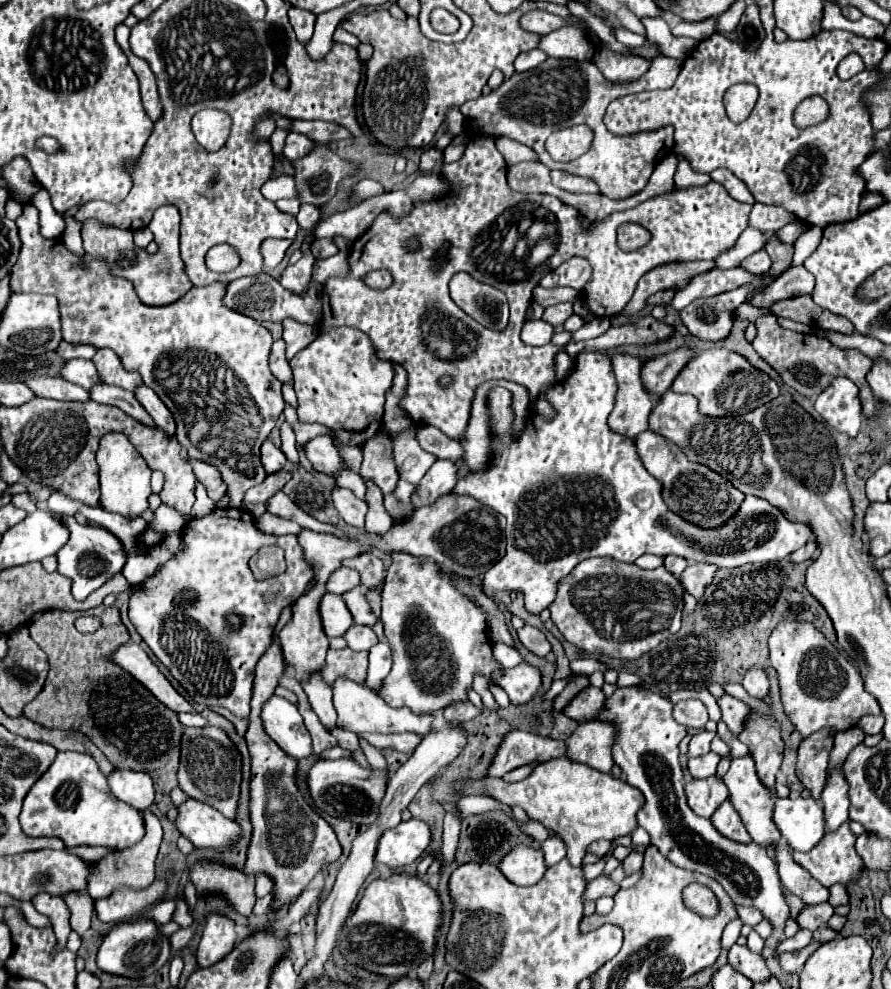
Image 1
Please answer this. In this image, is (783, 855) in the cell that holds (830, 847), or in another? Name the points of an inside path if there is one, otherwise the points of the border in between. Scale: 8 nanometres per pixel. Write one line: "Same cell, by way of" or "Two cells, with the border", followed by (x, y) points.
Two cells, with the border (792, 850), (793, 859), (803, 869), (806, 869), (806, 872), (809, 872), (813, 879), (819, 881), (821, 885), (830, 888)

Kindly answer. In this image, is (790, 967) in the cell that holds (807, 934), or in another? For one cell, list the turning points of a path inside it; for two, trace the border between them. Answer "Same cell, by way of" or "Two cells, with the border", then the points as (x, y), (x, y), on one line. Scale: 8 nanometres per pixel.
Two cells, with the border (777, 955), (791, 951), (798, 951), (799, 949), (802, 949), (803, 947), (809, 945), (809, 943), (811, 943), (811, 941), (813, 940)

